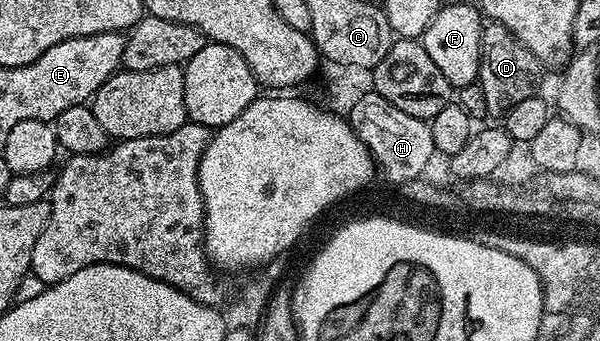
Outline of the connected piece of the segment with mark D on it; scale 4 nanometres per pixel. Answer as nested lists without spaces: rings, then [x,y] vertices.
[[[489,23],[481,30],[481,62],[477,72],[476,84],[479,86],[479,101],[491,116],[504,118],[505,114],[515,107],[515,103],[523,103],[523,99],[534,96],[538,92],[537,84],[541,81],[543,66],[541,61],[531,55],[528,47],[519,40],[511,30],[496,23]]]

